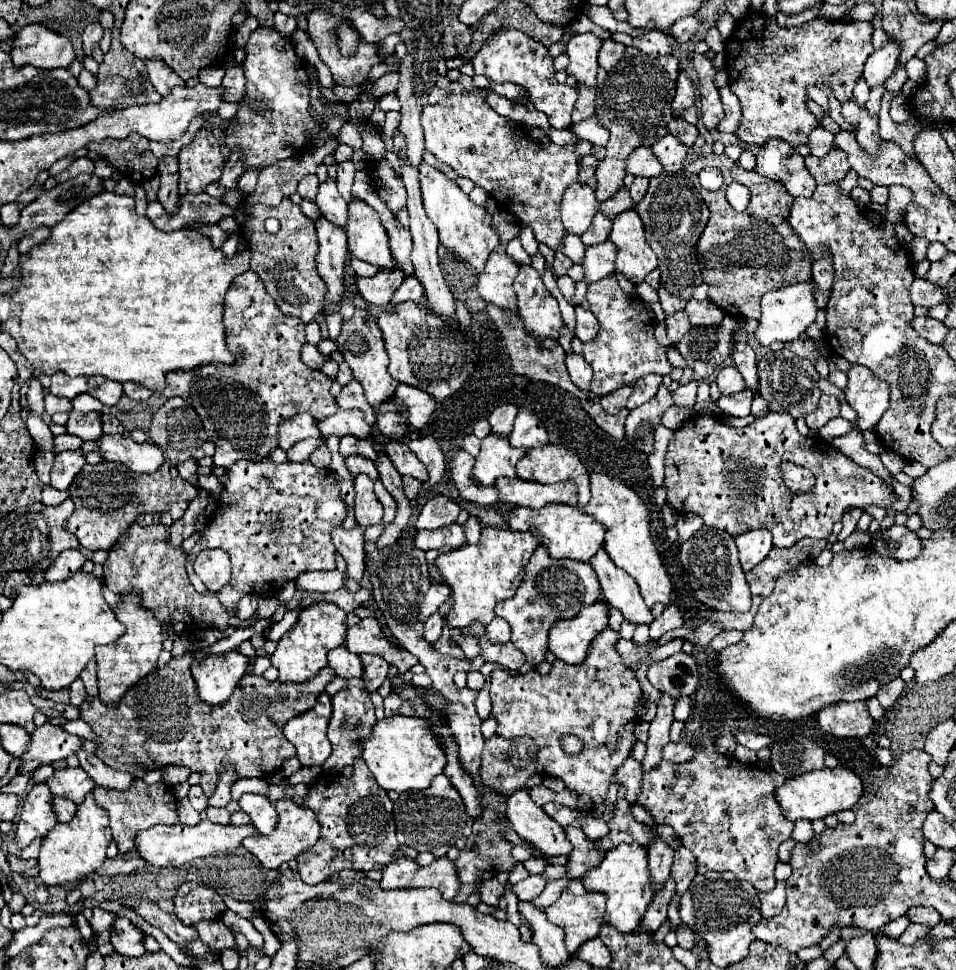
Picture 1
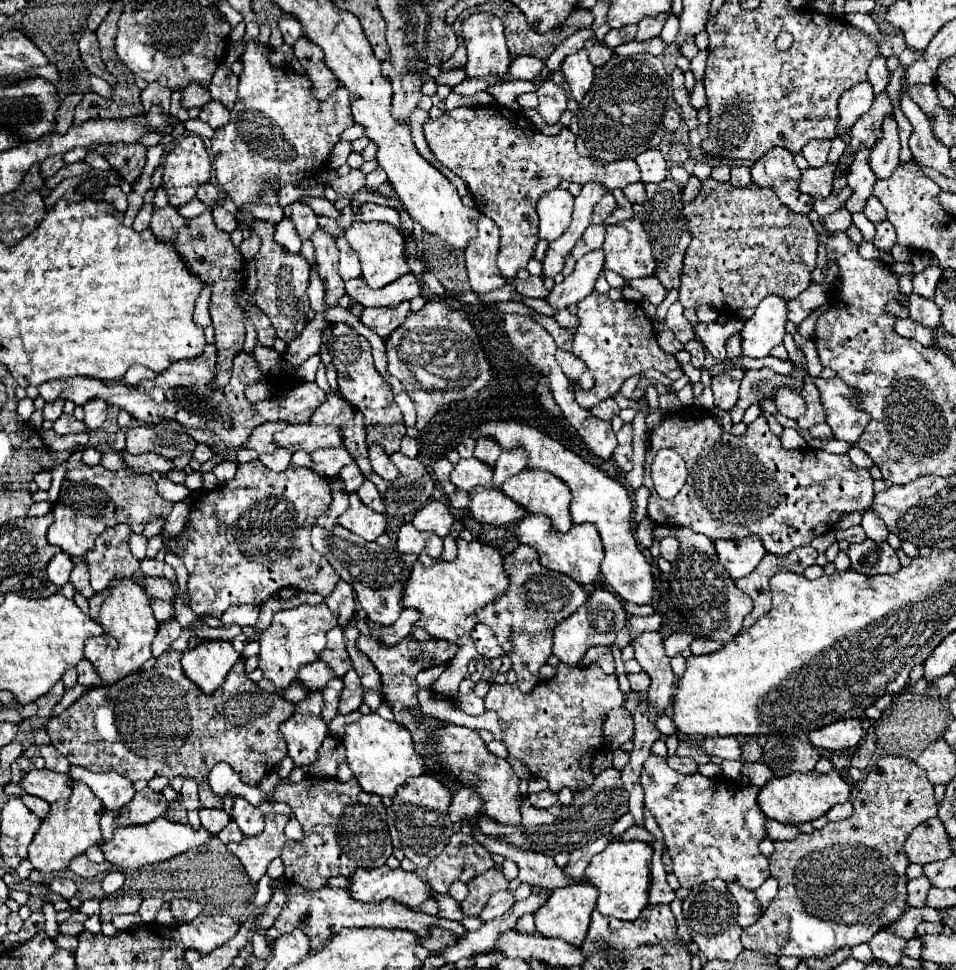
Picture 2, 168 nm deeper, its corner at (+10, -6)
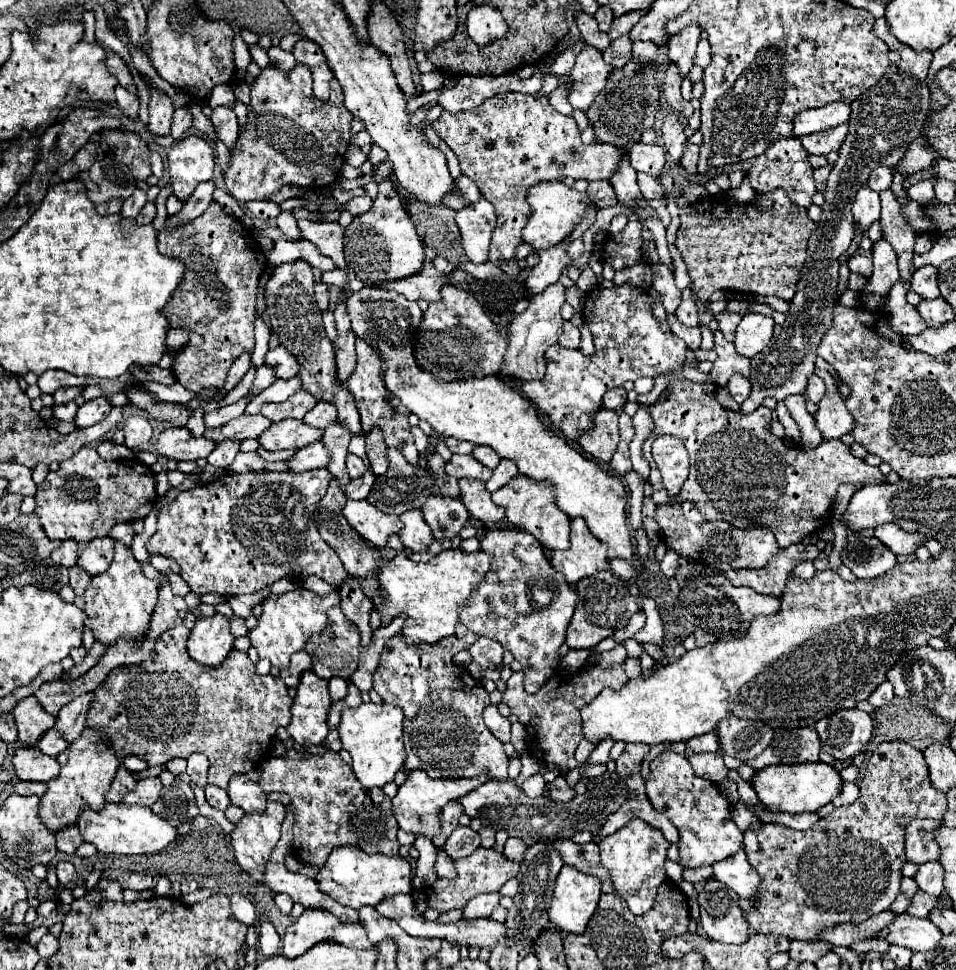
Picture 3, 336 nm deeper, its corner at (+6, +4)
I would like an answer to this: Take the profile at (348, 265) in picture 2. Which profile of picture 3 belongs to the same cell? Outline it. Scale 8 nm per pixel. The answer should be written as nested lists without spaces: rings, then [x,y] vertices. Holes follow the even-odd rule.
[[[299,220],[301,238],[307,238],[317,246],[317,250],[325,256],[329,256],[337,268],[347,270],[347,260],[343,252],[343,234],[345,228],[339,222],[311,222],[311,220]]]

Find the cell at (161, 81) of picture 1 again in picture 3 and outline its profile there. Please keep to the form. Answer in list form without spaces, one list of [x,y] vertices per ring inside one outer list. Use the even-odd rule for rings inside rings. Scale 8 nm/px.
[[[149,86],[149,130],[151,134],[169,134],[173,120],[173,102],[171,98],[159,90]]]

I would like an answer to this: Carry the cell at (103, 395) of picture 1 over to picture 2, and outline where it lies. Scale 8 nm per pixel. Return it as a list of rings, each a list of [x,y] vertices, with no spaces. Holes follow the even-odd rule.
[[[89,400],[89,402],[83,406],[83,410],[85,410],[83,422],[87,424],[87,428],[89,428],[89,430],[101,428],[101,424],[103,424],[105,418],[107,418],[107,404],[105,404],[105,400]]]

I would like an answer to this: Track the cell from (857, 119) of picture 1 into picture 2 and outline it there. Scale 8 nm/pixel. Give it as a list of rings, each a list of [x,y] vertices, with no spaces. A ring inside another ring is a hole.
[[[859,148],[853,164],[851,164],[851,172],[847,176],[847,186],[853,190],[851,198],[845,202],[845,208],[855,214],[855,212],[863,212],[867,200],[871,198],[871,188],[875,186],[875,174],[871,172],[869,166],[869,152],[867,148]]]

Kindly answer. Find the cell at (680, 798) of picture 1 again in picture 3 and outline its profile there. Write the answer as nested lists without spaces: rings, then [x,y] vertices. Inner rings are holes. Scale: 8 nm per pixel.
[[[673,750],[659,754],[651,760],[651,774],[645,782],[647,798],[665,814],[679,830],[679,866],[699,868],[725,860],[743,848],[743,832],[731,820],[731,802],[721,788],[705,778],[695,776],[689,760]]]

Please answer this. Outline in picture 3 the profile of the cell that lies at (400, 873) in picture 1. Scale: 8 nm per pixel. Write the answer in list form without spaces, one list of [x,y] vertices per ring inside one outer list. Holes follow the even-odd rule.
[[[353,846],[335,848],[331,852],[331,858],[327,860],[327,866],[319,870],[319,876],[315,878],[333,900],[341,902],[343,906],[361,908],[361,906],[377,906],[381,900],[391,898],[395,894],[411,894],[411,866],[401,856],[383,856],[383,854],[363,854],[361,850],[355,850]]]

